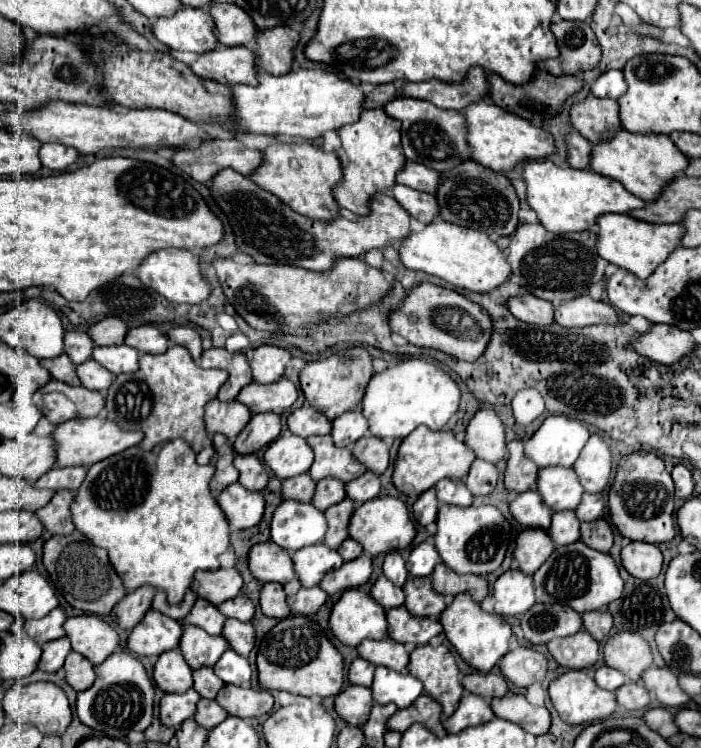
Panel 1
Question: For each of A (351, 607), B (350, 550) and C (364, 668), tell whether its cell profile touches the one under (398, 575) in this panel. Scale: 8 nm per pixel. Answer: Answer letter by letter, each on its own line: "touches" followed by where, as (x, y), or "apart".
A: apart
B: apart
C: apart

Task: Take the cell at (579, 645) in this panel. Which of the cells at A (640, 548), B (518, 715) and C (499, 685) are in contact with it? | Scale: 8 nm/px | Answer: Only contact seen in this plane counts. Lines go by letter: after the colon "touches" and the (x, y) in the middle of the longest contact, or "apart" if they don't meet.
A: apart
B: apart
C: apart

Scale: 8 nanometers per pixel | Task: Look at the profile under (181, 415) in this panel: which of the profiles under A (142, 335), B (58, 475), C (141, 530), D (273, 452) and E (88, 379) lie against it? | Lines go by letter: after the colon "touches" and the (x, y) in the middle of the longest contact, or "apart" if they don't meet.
A: touches (155, 353)
B: apart
C: touches (188, 445)
D: apart
E: touches (109, 385)

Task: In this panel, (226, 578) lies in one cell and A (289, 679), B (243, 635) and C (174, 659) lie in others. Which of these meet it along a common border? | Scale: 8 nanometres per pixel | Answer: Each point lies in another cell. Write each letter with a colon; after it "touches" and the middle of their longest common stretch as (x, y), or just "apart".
A: apart
B: apart
C: apart

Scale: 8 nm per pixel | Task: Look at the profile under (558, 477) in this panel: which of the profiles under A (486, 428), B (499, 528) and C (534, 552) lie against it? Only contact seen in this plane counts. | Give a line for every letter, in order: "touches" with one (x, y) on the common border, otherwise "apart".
A: apart
B: apart
C: apart

